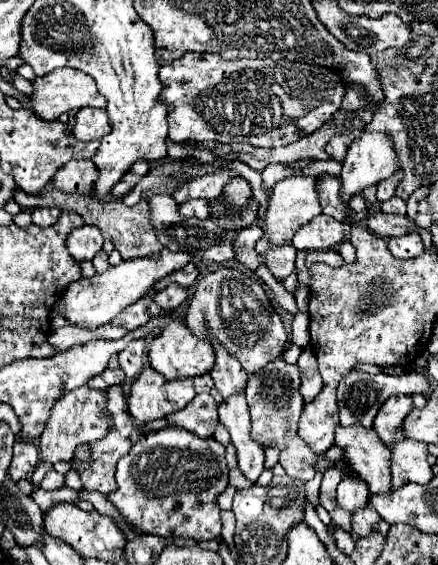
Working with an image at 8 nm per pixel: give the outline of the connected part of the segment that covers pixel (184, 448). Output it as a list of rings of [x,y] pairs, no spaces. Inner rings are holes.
[[[170,427],[142,435],[118,461],[116,483],[118,489],[106,497],[132,527],[162,537],[186,537],[196,543],[220,535],[216,499],[228,485],[228,467],[224,447],[216,439],[202,439]]]

